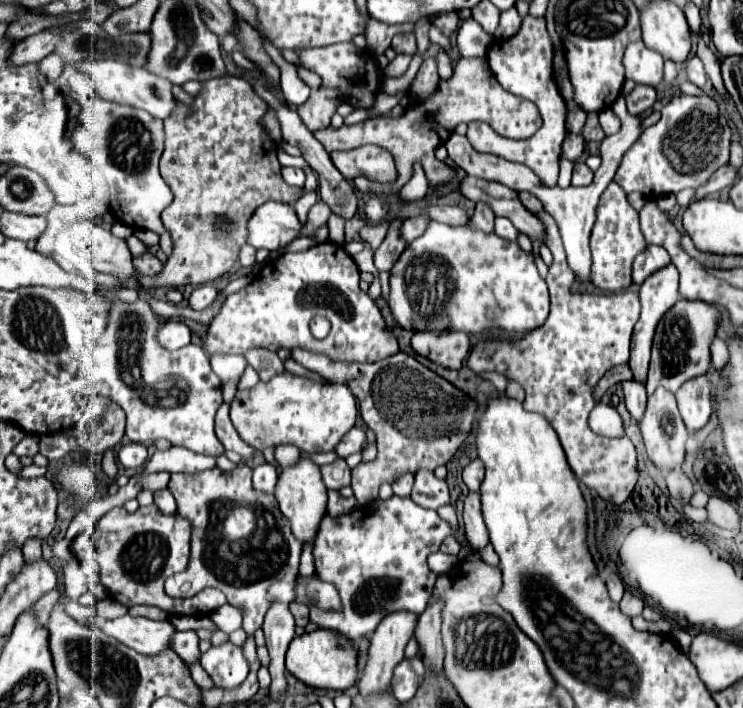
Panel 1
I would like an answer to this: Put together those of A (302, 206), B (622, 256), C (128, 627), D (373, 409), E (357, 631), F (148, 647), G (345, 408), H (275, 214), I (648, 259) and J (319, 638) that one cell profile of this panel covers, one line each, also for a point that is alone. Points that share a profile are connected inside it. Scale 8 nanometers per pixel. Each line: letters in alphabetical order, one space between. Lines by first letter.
A
B
C F
D
E
G
H
I
J

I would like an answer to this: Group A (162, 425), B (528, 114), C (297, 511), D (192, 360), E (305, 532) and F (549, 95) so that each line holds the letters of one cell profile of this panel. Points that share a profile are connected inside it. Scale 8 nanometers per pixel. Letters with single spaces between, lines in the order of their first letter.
A D
B
C E
F

